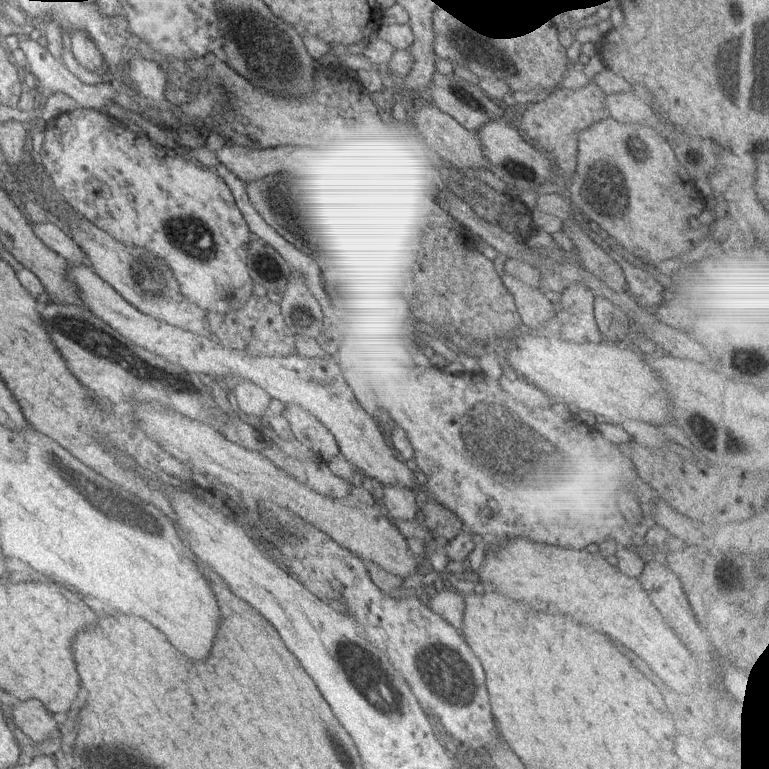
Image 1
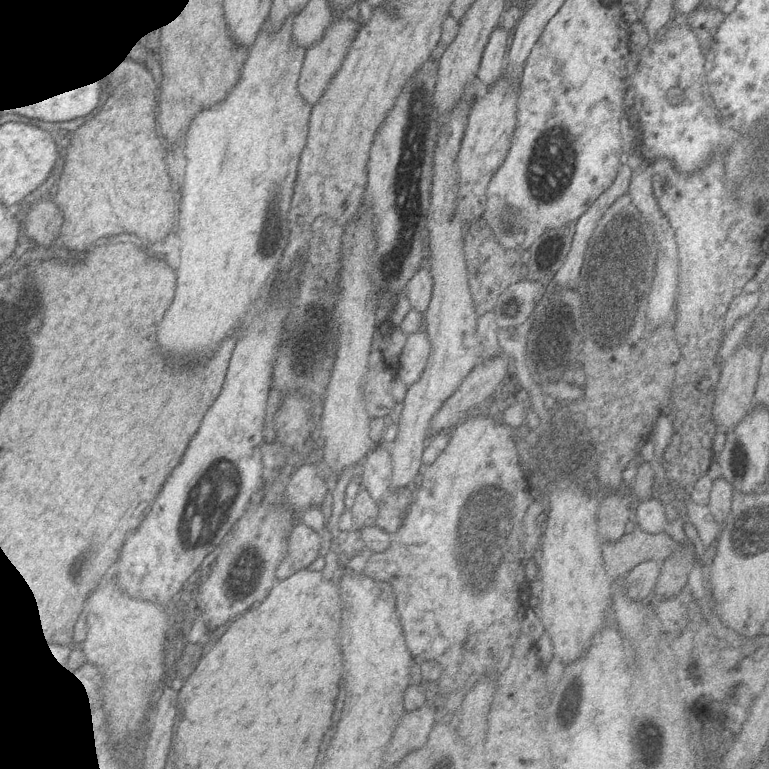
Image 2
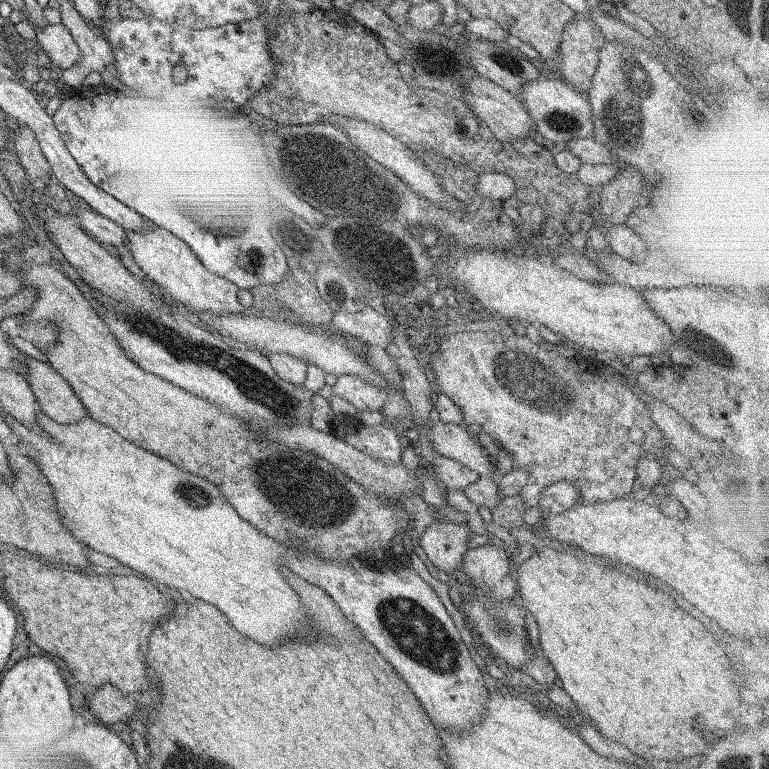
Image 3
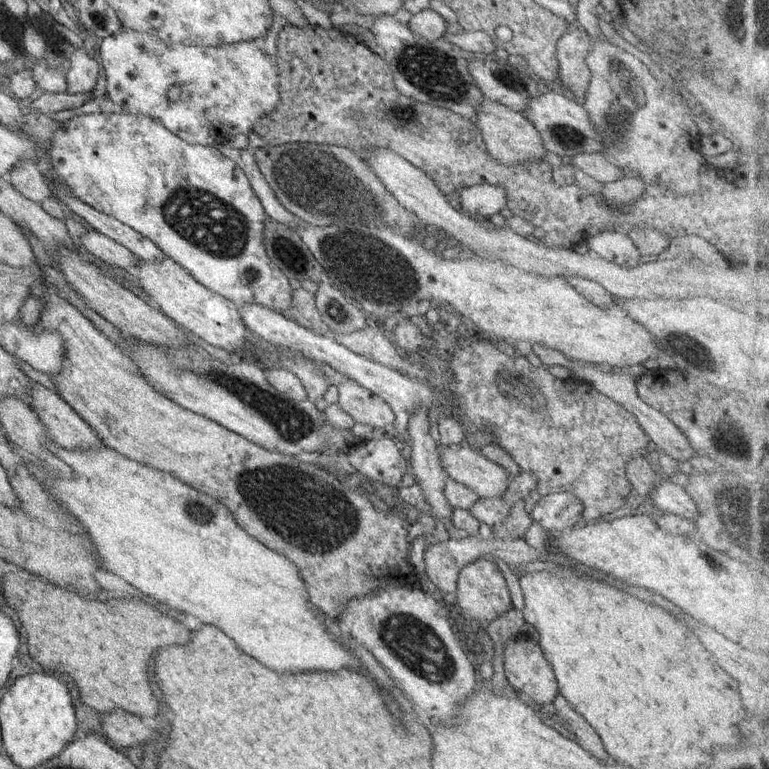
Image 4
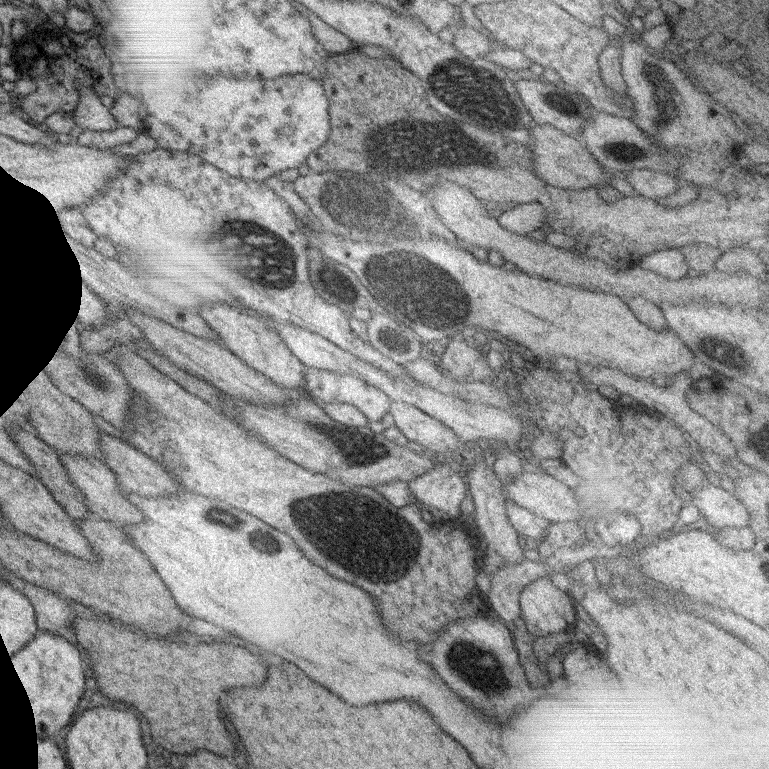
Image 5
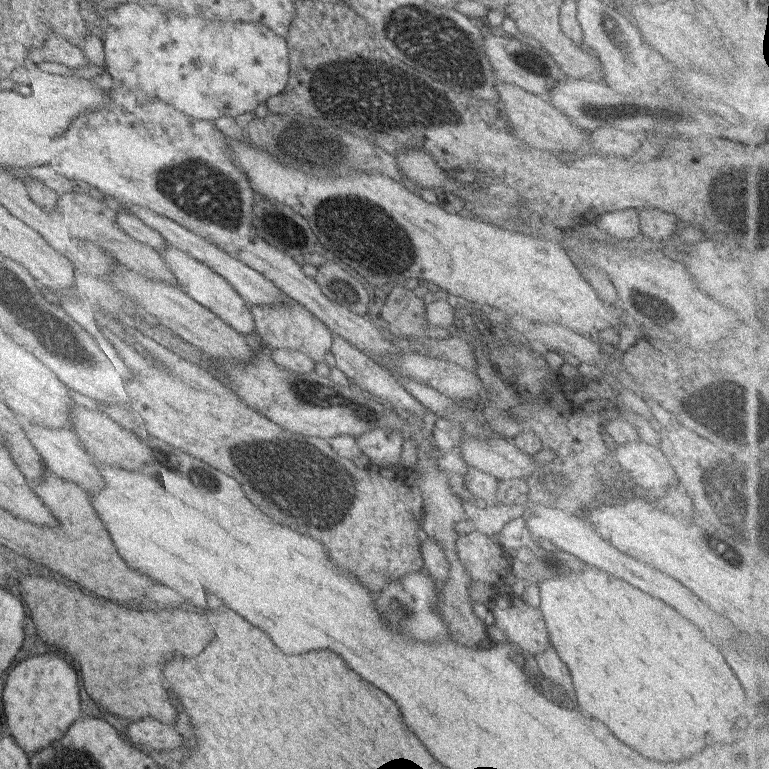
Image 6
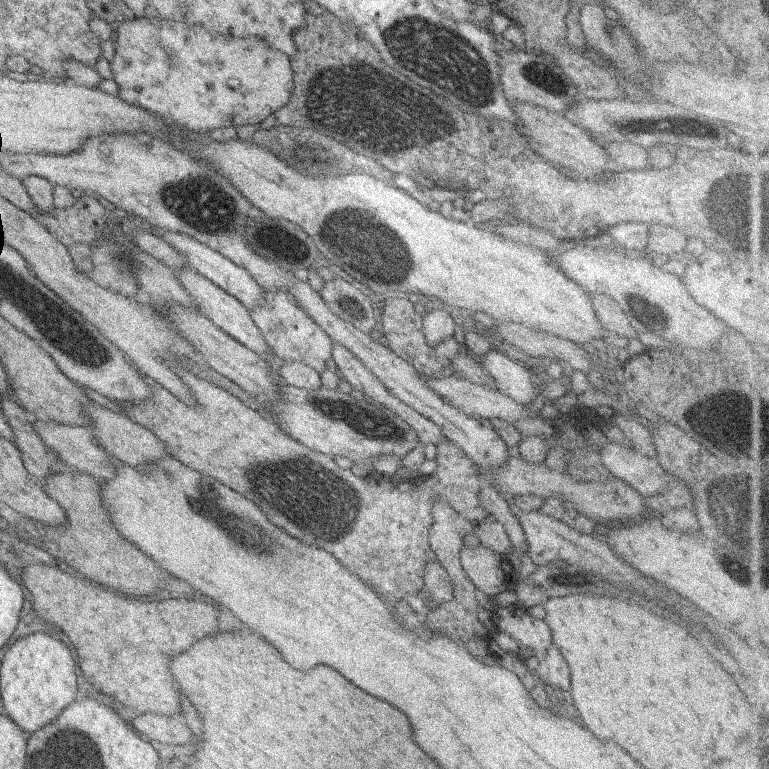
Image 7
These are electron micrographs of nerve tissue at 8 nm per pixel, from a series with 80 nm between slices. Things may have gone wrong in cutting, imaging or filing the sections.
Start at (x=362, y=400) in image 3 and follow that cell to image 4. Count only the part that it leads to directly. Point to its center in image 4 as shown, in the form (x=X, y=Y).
(x=365, y=407)

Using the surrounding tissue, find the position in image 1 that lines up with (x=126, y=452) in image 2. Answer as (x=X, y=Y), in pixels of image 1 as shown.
(x=291, y=737)

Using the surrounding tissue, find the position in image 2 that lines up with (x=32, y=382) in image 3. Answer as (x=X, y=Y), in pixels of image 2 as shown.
(x=324, y=52)

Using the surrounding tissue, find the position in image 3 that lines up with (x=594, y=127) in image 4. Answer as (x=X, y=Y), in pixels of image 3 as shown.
(x=599, y=114)

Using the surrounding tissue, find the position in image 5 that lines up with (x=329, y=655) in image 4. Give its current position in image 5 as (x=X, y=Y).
(x=394, y=681)

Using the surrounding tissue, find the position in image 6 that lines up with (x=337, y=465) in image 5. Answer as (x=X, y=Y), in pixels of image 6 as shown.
(x=278, y=408)

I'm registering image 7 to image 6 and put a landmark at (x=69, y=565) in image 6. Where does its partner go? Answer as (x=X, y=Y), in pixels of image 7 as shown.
(x=65, y=552)

